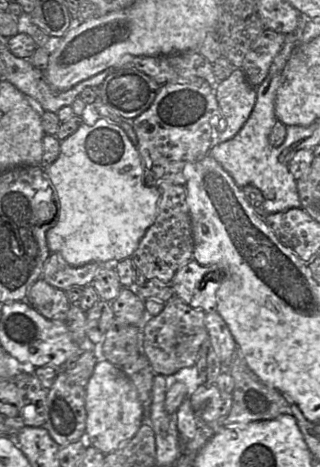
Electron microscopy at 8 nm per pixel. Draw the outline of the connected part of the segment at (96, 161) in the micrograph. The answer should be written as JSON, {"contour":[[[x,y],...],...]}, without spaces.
{"contour":[[[104,117],[93,126],[82,123],[76,132],[60,142],[58,158],[44,169],[60,201],[57,221],[46,234],[51,253],[59,254],[73,267],[91,262],[114,266],[123,259],[131,258],[141,238],[157,218],[161,191],[159,187],[145,184],[141,156],[126,132]]]}

